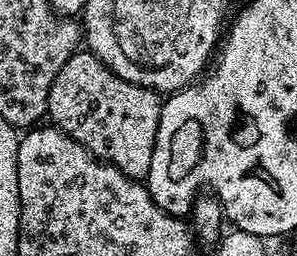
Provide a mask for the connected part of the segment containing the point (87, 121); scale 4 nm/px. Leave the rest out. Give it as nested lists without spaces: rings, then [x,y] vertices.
[[[79,50],[56,74],[48,94],[46,116],[53,127],[88,149],[94,159],[116,166],[125,176],[142,182],[152,166],[162,101],[163,97],[150,88],[120,78],[96,54]]]

